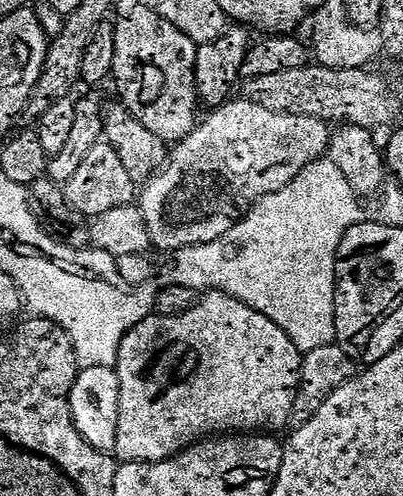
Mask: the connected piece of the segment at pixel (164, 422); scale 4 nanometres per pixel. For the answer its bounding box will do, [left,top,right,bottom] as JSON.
[114,290,304,463]

